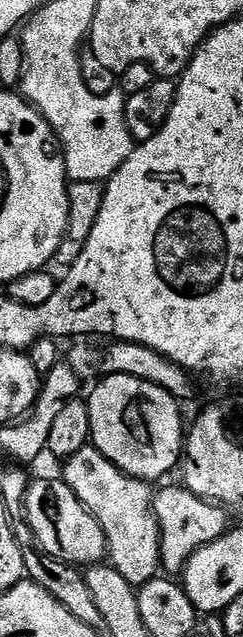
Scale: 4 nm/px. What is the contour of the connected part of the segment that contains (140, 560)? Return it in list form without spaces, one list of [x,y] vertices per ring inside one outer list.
[[[93,446],[80,450],[80,454],[65,461],[63,468],[66,469],[60,472],[61,479],[104,530],[109,563],[132,585],[141,586],[155,579],[162,562],[160,526],[154,513],[155,489],[150,489],[153,487],[147,481],[120,471]]]

